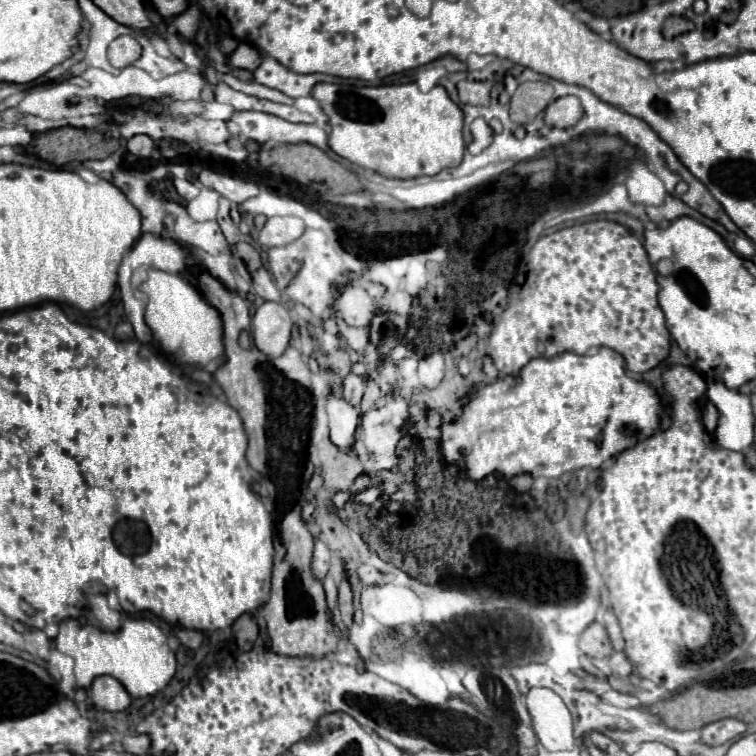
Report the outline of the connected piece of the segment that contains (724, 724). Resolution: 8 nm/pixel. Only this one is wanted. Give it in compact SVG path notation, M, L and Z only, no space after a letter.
M735 718L717 720L717 722L711 722L699 730L699 734L701 734L699 742L707 744L707 746L721 746L721 744L741 736L745 730L747 730L747 724L743 724Z

